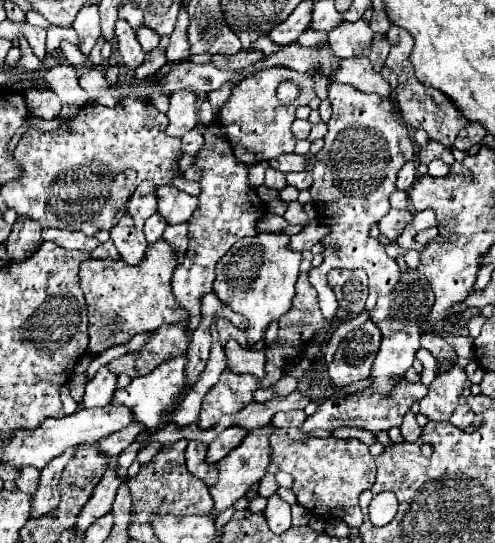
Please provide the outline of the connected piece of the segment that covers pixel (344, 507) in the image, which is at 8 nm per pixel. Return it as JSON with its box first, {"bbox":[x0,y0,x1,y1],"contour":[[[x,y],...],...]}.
{"bbox":[271,429,375,527],"contour":[[[277,429],[271,435],[271,463],[293,477],[293,491],[297,503],[319,517],[343,519],[349,527],[361,527],[363,513],[359,507],[359,495],[375,483],[375,461],[369,447],[359,439],[305,439],[293,441],[285,429]]]}

